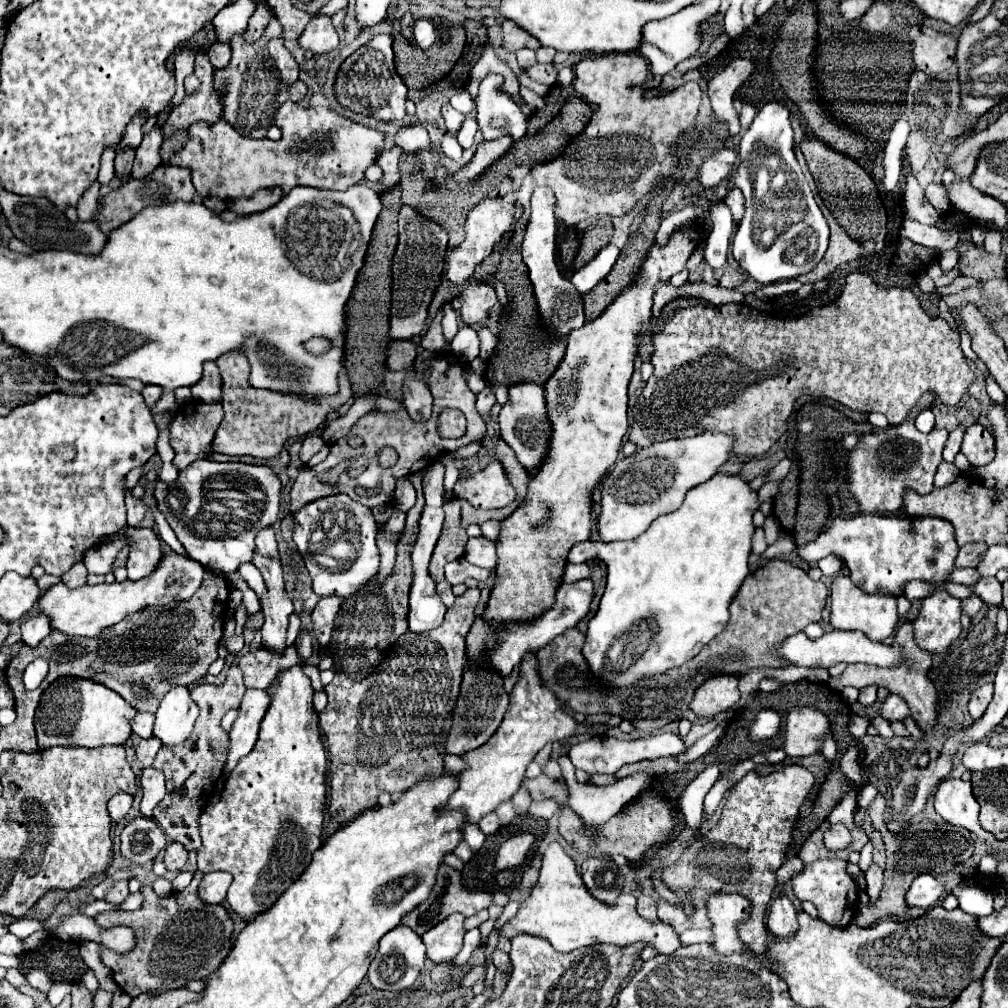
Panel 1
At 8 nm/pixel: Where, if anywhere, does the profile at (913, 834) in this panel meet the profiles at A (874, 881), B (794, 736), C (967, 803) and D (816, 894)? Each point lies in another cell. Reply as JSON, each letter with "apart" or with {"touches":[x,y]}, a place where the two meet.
{"A":{"touches":[881,889]},"B":"apart","C":{"touches":[959,825]},"D":{"touches":[855,914]}}

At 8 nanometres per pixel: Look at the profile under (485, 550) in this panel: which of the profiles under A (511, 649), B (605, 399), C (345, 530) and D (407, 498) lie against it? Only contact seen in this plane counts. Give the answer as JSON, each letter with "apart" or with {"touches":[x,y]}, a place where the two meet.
{"A":"apart","B":{"touches":[496,556]},"C":"apart","D":"apart"}

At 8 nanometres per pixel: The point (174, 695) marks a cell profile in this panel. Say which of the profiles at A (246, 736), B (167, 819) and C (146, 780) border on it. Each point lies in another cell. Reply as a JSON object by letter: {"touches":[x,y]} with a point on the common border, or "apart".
{"A":"apart","B":{"touches":[193,724]},"C":"apart"}

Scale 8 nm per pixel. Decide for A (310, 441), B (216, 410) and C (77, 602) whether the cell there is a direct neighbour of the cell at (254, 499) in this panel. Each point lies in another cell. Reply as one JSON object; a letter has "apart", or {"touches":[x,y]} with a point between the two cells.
{"A":"apart","B":{"touches":[193,461]},"C":{"touches":[197,561]}}

